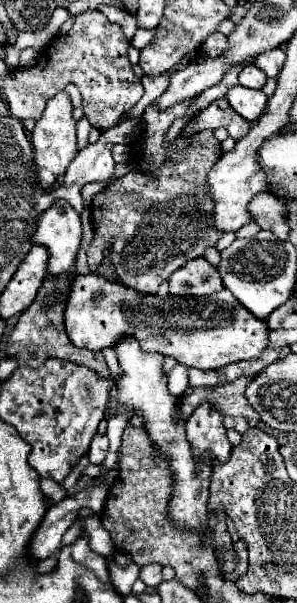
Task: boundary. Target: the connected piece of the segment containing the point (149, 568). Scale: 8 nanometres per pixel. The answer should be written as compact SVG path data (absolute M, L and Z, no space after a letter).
M151 563L151 565L143 565L141 567L141 573L139 573L139 579L147 585L147 587L159 587L163 583L163 577L161 577L161 569L157 563Z

